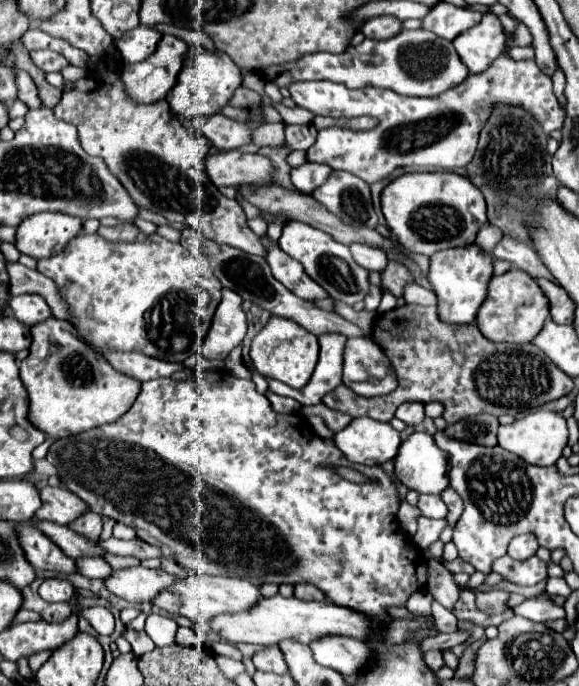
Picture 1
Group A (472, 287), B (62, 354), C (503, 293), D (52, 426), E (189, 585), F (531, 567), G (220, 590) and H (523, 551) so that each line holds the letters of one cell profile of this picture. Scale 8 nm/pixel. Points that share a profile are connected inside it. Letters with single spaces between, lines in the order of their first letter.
A
B D
C
E G
F
H

